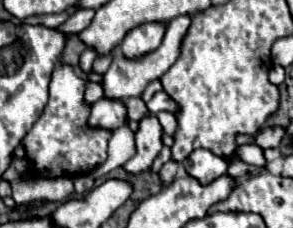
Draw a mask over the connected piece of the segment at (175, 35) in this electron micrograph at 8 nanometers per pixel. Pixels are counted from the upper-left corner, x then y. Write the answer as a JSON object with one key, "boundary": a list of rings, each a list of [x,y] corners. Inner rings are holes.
{"boundary":[[[179,16],[179,18],[171,20],[167,24],[167,34],[161,42],[161,46],[155,52],[145,54],[139,60],[129,60],[129,58],[123,58],[121,54],[115,54],[109,70],[103,74],[103,94],[105,94],[105,98],[107,100],[127,100],[131,96],[141,96],[149,82],[161,78],[175,64],[175,58],[179,58],[179,46],[181,46],[183,34],[187,32],[189,24],[191,24],[189,16]]]}

